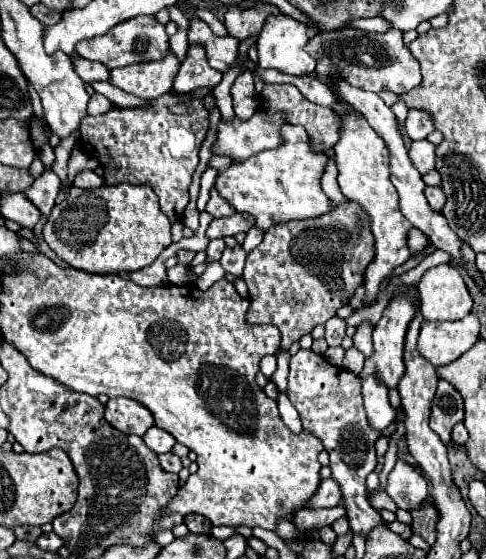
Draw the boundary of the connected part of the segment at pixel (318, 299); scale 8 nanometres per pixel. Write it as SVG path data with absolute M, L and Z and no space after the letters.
M327 152L329 162L321 178L321 188L331 198L333 208L309 220L291 220L271 226L263 242L247 256L243 280L249 288L249 322L275 324L281 330L281 348L309 334L317 324L335 316L335 310L349 302L363 284L363 268L373 260L371 232L367 232L367 216L351 200L347 200L337 184L335 154Z

